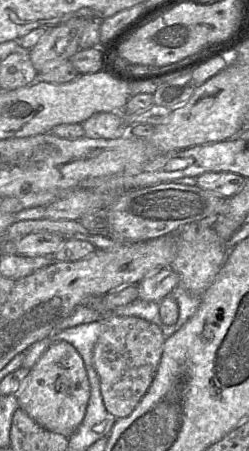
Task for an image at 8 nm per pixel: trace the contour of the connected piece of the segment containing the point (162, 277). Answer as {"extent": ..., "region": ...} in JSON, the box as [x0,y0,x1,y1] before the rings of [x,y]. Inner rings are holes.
{"extent":[138,268,180,302],"region":[[[170,268],[160,269],[138,283],[138,299],[160,302],[172,295],[179,283],[180,278],[175,271]]]}

